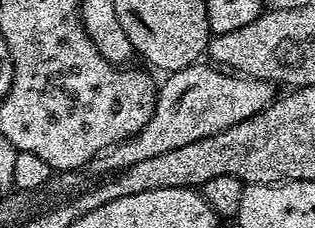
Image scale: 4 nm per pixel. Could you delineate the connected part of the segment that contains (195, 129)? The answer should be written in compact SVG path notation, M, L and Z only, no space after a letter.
M213 63L189 65L169 74L165 80L157 90L154 110L146 126L134 137L127 137L125 141L111 145L98 154L88 166L89 172L110 175L132 167L132 163L140 163L140 159L152 159L152 155L164 155L164 151L172 151L176 147L196 143L196 139L216 135L256 115L276 97L276 89L271 82L243 77Z

